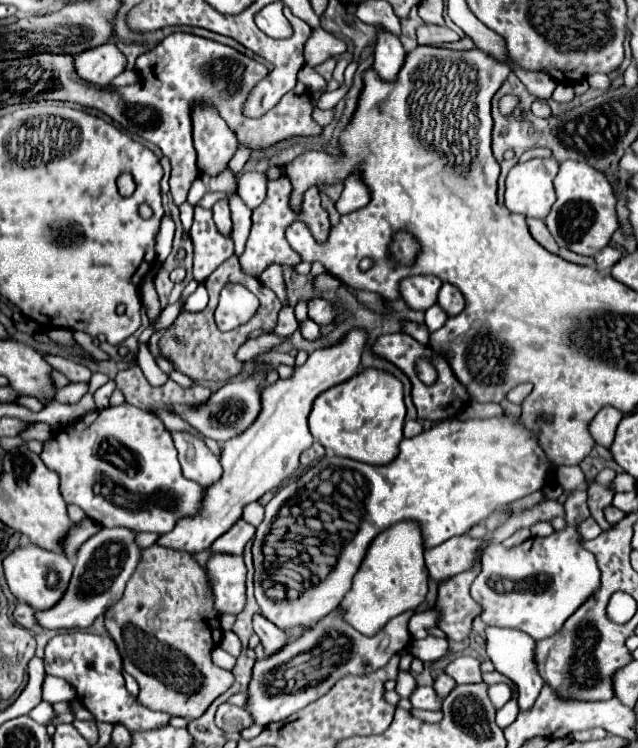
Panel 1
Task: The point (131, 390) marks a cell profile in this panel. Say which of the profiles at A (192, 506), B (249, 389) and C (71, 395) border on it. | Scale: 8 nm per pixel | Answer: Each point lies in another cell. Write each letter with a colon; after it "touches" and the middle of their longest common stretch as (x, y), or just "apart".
A: touches (137, 406)
B: touches (191, 404)
C: apart

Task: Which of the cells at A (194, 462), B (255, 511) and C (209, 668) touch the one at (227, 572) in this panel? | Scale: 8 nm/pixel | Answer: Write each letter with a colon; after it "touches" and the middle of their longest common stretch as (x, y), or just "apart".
A: apart
B: apart
C: touches (212, 591)

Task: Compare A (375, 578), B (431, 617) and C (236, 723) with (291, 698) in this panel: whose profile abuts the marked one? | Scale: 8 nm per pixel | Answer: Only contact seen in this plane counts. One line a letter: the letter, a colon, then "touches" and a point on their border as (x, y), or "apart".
A: touches (376, 631)
B: touches (408, 627)
C: touches (250, 713)

